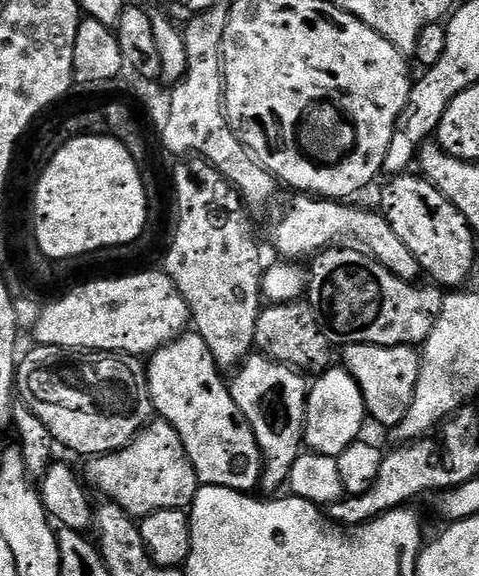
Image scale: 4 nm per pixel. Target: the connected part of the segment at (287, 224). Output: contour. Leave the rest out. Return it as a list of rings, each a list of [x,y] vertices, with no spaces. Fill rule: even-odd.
[[[298,193],[286,207],[282,220],[274,227],[274,247],[279,256],[286,259],[313,257],[335,245],[357,245],[378,263],[383,263],[391,273],[409,283],[415,282],[423,274],[420,261],[412,254],[412,249],[400,241],[396,229],[388,225],[385,215],[374,211],[361,211],[342,201],[323,199],[309,193]]]

